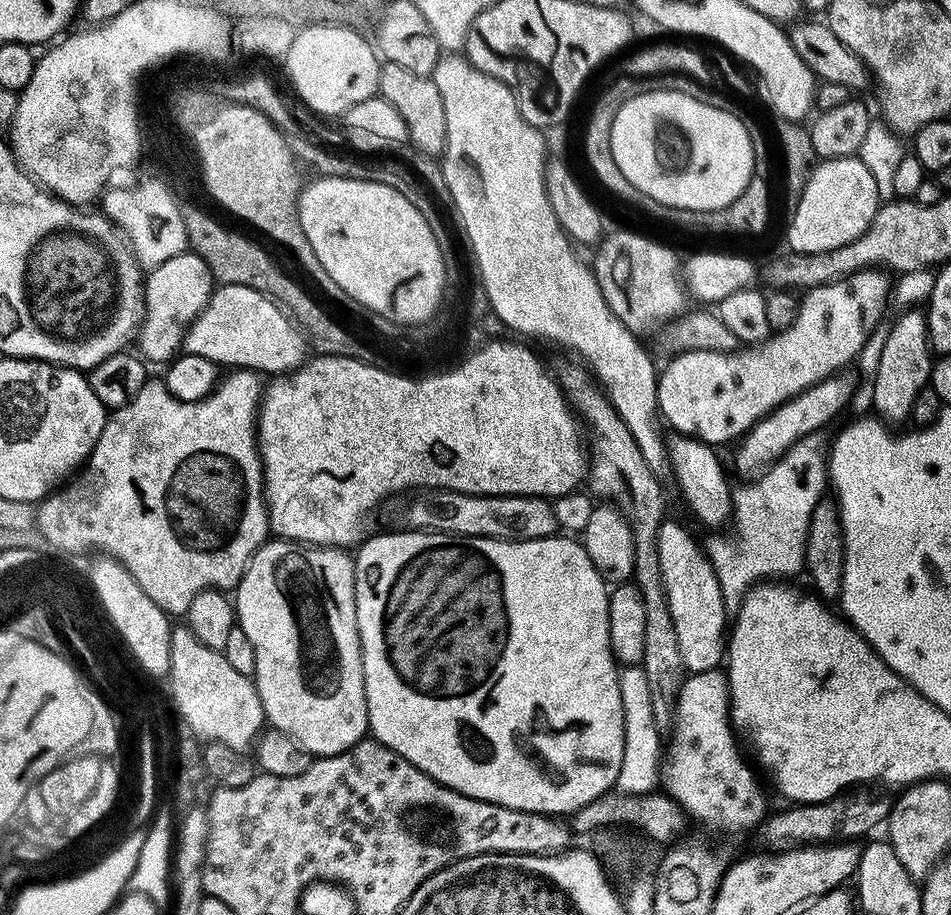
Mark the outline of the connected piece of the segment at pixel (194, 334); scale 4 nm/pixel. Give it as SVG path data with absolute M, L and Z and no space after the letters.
M220 284L213 291L206 307L186 328L186 348L191 355L213 360L217 366L232 364L228 366L236 370L255 370L261 374L267 374L267 372L287 374L293 368L300 367L306 360L306 355L304 356L305 337L286 315L285 309L271 296L265 296L264 293L250 286L238 286L237 284Z

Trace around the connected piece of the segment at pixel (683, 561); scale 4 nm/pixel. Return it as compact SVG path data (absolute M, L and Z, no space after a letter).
M671 522L660 525L656 541L670 618L674 618L674 634L678 636L678 650L685 669L689 673L719 669L726 656L726 601L705 549L696 545L695 538L682 525Z

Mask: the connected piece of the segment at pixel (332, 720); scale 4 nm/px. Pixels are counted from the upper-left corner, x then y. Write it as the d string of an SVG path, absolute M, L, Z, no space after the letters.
M272 538L260 545L246 566L244 576L234 589L234 607L238 626L246 634L252 647L252 664L256 668L254 683L264 707L267 723L275 731L284 732L296 740L297 745L313 757L336 756L339 752L359 744L365 739L368 727L368 699L364 693L364 663L360 653L360 631L356 617L356 565L353 557L343 548L335 546L309 546L283 538Z

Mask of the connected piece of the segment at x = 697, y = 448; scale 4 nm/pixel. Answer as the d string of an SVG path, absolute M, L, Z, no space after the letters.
M673 435L667 441L668 461L672 464L672 476L680 487L692 512L705 524L708 530L720 530L723 524L727 525L732 518L732 494L733 485L728 485L728 476L716 457L717 449L710 444L704 444L701 440L695 440L693 436Z

